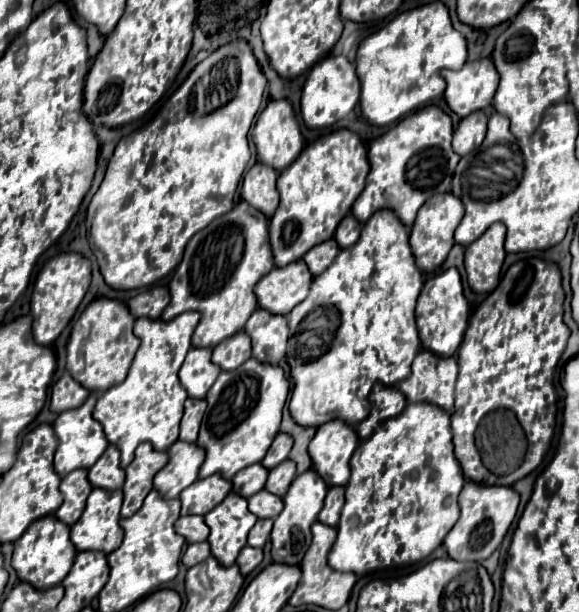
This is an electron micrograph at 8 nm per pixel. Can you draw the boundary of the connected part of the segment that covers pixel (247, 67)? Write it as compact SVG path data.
M239 39L239 41L233 41L233 43L227 43L223 47L219 47L217 51L213 51L207 59L203 59L191 73L189 77L183 81L183 85L163 103L163 113L157 113L157 117L143 129L123 137L119 141L119 145L115 147L115 153L113 157L109 159L109 165L107 165L107 173L105 173L105 179L99 187L99 191L93 195L91 203L89 203L89 209L87 209L87 219L91 221L89 223L89 243L91 243L91 251L95 253L97 257L97 263L99 263L99 269L105 277L105 283L111 285L113 289L121 289L121 291L127 291L127 289L141 289L141 287L147 287L159 279L163 279L165 275L169 275L181 261L183 257L183 249L187 245L187 241L203 227L207 227L215 217L219 215L225 215L227 211L231 211L233 207L233 197L235 197L235 191L239 187L239 181L243 177L243 171L249 163L249 145L247 145L247 133L253 125L253 119L257 115L257 111L260 109L261 97L263 97L263 91L265 91L265 85L267 85L267 79L265 75L261 73L259 65L257 65L257 59L253 57L253 51L249 47L247 41Z

